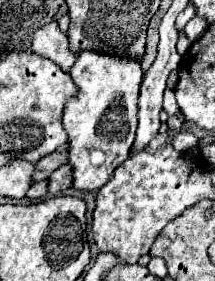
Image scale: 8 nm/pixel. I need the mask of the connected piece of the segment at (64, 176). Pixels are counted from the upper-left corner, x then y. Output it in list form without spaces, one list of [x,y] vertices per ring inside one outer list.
[[[61,165],[49,177],[49,193],[51,195],[55,195],[71,185],[73,185],[73,167],[69,167],[69,165]]]

